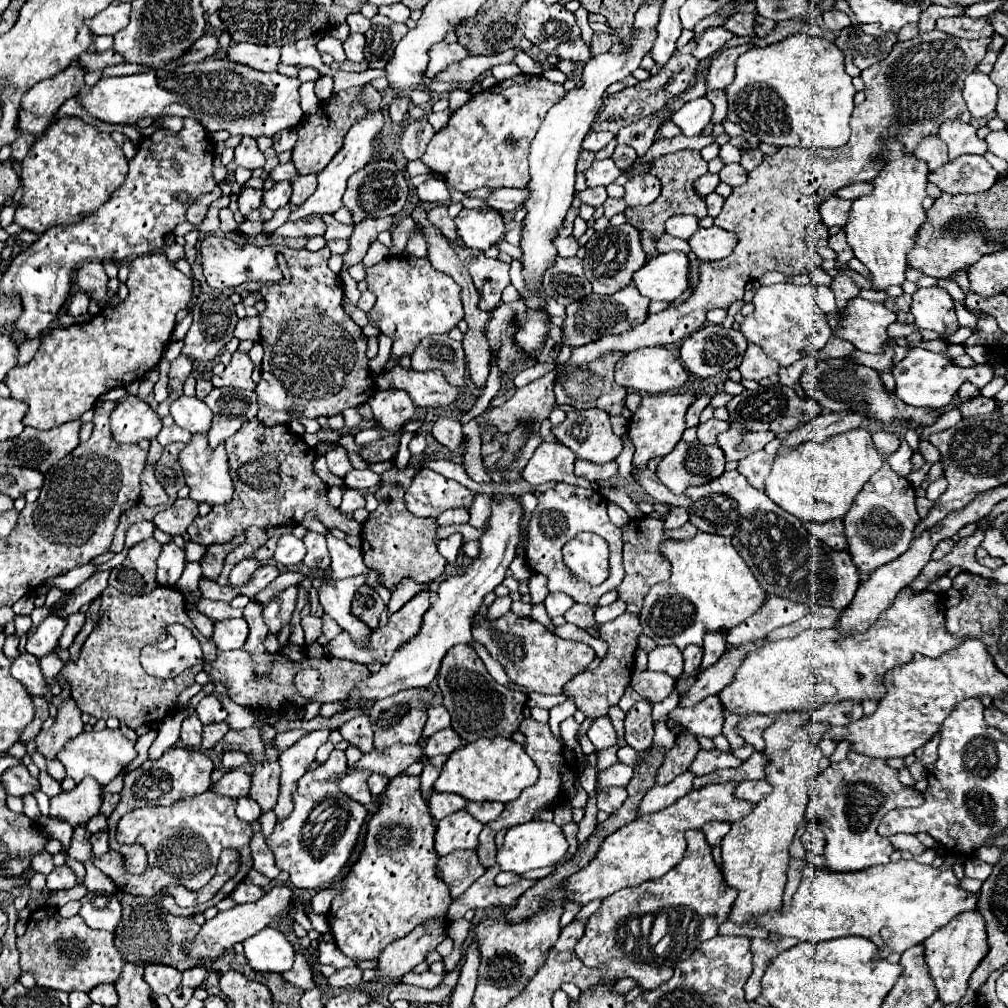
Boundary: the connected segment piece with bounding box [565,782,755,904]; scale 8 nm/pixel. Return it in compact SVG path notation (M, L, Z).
M733 782L709 784L701 790L693 790L681 800L677 800L675 804L663 808L661 812L645 818L637 818L631 824L607 836L597 856L589 862L589 866L573 874L565 882L565 888L567 892L575 894L573 902L587 904L591 900L603 900L621 888L639 886L643 882L661 878L681 862L687 848L687 842L683 838L687 830L701 830L707 822L715 822L715 820L735 822L745 818L753 808L755 808L753 802L747 802L735 796Z

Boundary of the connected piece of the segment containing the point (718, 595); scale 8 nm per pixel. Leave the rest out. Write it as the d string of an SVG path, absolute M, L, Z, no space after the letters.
M697 532L691 540L665 542L661 552L671 562L671 576L651 588L639 614L643 634L659 646L675 644L681 652L691 644L703 646L705 634L721 632L727 636L731 628L757 614L767 602L767 592L759 586L727 536Z

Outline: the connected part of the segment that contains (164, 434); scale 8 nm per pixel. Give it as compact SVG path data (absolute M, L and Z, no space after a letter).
M167 426L167 428L163 428L163 430L159 432L157 440L159 440L161 446L167 446L167 444L171 444L171 442L188 443L191 440L191 433L183 430L183 428L177 428L177 426Z

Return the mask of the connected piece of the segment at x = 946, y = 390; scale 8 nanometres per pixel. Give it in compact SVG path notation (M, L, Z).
M903 344L903 348L907 348L907 356L893 366L893 378L897 382L895 386L895 394L911 406L923 406L923 408L945 408L953 396L957 394L959 386L965 381L972 382L979 389L985 384L991 382L993 378L993 368L991 362L987 364L977 364L973 367L964 368L951 364L945 356L939 356L935 352L923 350L919 346L911 346L911 344Z

